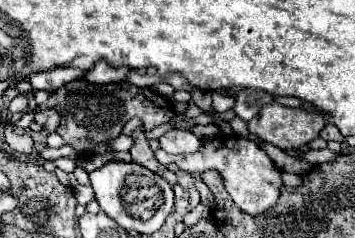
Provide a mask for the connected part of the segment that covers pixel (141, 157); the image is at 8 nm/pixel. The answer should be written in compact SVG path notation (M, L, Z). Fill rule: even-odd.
M139 126L137 130L133 130L131 138L133 138L133 146L131 146L129 152L131 152L133 162L137 162L137 164L149 168L151 172L163 176L169 184L177 184L177 180L175 180L175 172L171 172L167 166L163 166L163 164L157 162L153 150L151 150L151 146L149 146L149 140L145 138L145 128Z

